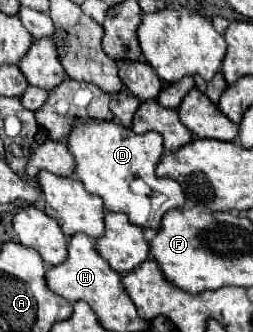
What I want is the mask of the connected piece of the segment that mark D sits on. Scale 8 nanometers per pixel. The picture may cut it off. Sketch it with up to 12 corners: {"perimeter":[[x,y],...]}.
{"perimeter":[[82,123],[68,137],[76,177],[134,225],[160,229],[186,203],[156,177],[156,131]]}

